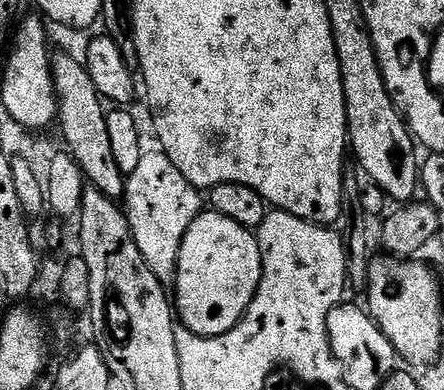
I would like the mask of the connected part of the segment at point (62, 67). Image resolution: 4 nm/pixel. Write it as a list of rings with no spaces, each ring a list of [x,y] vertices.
[[[62,53],[59,57],[55,56],[53,58],[52,68],[54,93],[57,101],[56,125],[62,128],[62,137],[66,140],[67,145],[65,145],[65,148],[80,167],[83,178],[89,182],[93,189],[100,191],[105,197],[111,199],[121,198],[126,192],[127,178],[120,171],[120,167],[116,167],[116,159],[112,156],[112,143],[108,140],[107,110],[102,109],[102,105],[104,106],[103,98],[99,97],[85,64],[79,58],[77,61],[76,58]]]

